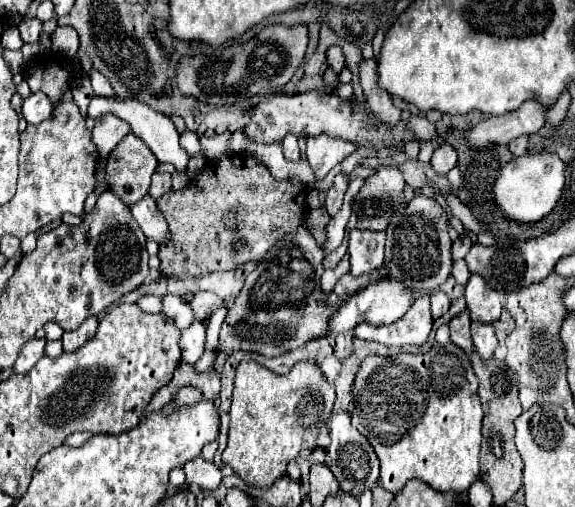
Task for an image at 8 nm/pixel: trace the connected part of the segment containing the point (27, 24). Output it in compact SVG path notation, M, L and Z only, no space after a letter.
M23 19L19 23L19 33L23 43L37 43L41 35L41 21L39 19Z

